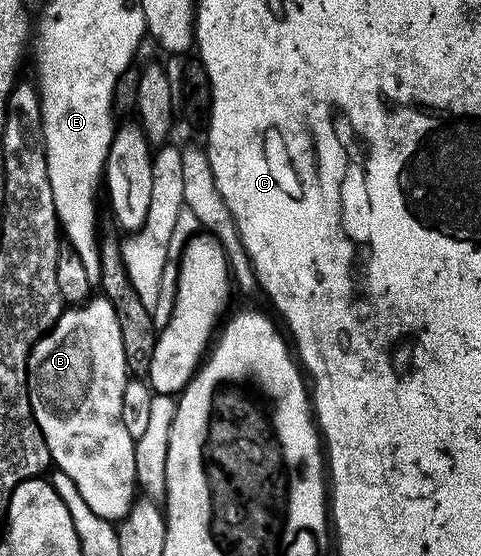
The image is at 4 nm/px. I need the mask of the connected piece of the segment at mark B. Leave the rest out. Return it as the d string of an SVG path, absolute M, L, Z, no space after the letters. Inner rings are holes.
M89 298L83 304L65 307L54 327L36 341L28 356L28 401L33 419L44 435L51 463L78 486L82 502L86 502L94 514L120 522L131 510L132 499L138 493L136 441L132 440L122 418L123 392L129 384L130 373L114 306L110 306L106 298L99 299Z

